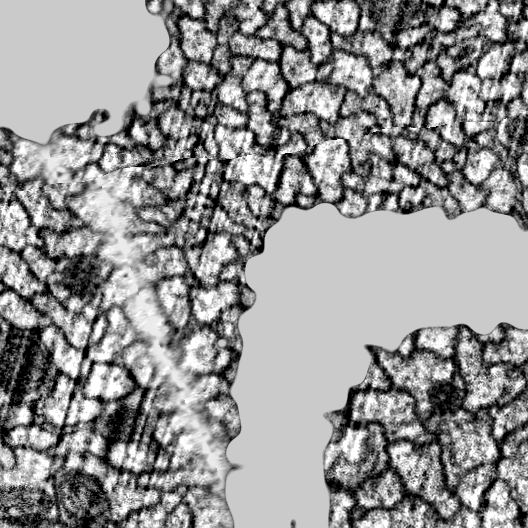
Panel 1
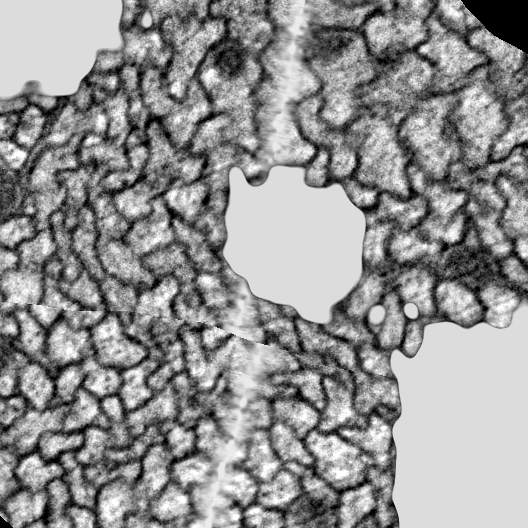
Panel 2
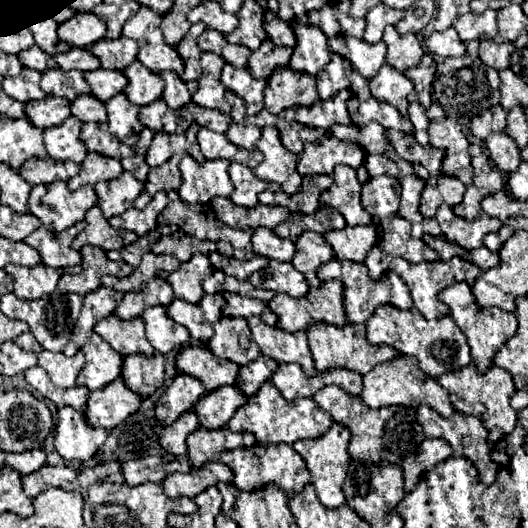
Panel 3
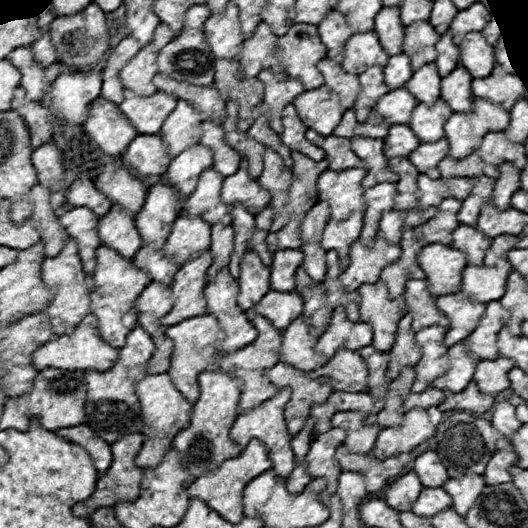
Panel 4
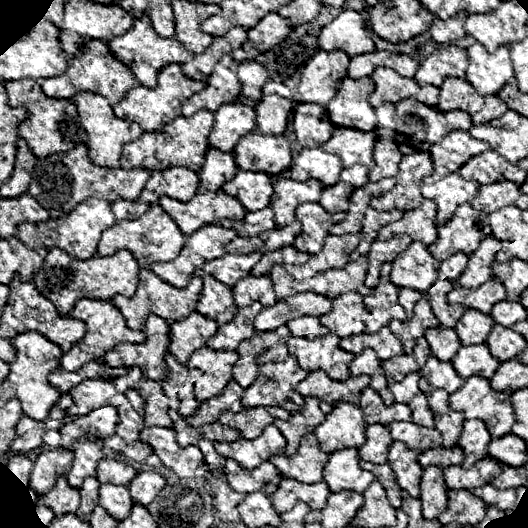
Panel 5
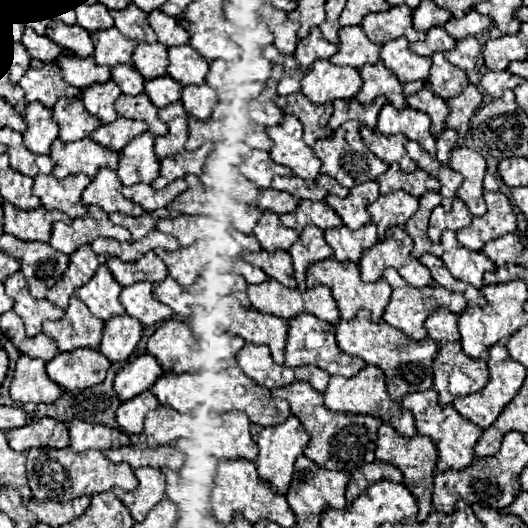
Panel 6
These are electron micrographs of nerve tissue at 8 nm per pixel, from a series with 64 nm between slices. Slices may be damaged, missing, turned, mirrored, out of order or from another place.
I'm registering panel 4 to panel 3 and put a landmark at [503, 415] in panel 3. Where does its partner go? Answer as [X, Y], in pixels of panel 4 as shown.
[141, 519]

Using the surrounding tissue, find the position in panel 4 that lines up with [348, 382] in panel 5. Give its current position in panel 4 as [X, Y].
[404, 244]

